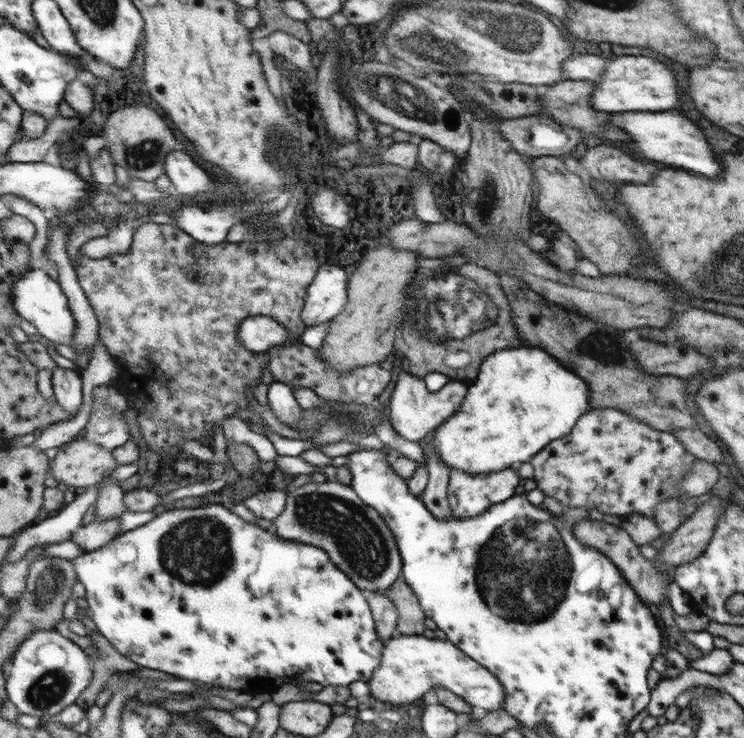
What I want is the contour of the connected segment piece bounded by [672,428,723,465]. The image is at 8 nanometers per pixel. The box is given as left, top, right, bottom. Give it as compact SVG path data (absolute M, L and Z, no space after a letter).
M679 429L672 432L684 444L694 458L708 461L712 464L723 462L722 448L700 429Z

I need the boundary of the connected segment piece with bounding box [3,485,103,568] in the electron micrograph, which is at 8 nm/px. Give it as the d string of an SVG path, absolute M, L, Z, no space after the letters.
M96 485L79 492L77 499L68 504L58 515L23 530L22 535L16 539L16 545L12 547L10 555L6 556L3 567L24 560L24 556L28 556L28 552L34 550L38 544L53 545L70 541L72 535L83 527L82 522L90 506L97 504L102 490L102 485Z

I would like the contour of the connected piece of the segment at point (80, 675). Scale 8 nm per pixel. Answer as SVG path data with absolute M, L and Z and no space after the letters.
M38 630L24 642L13 659L7 690L18 709L32 717L57 715L76 704L95 678L91 655L72 635L58 630Z

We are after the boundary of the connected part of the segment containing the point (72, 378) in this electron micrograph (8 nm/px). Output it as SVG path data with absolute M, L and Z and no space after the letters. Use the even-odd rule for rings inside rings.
M58 367L54 373L54 390L58 401L70 411L76 413L84 404L83 375L76 369Z

